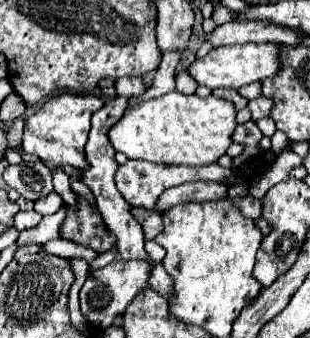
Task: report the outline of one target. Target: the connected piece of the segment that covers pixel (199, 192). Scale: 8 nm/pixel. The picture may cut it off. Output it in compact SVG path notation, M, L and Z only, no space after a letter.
M188 182L176 188L168 188L156 202L158 212L166 212L176 204L184 202L206 202L206 200L220 200L224 198L228 188L224 184L208 184L208 182Z

